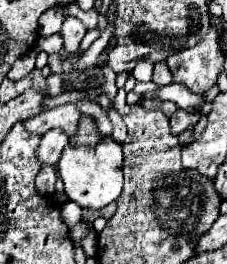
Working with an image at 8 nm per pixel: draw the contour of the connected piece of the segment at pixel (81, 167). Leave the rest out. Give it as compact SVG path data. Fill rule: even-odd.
M102 138L102 142L96 146L68 144L58 162L58 172L72 202L86 210L100 210L114 202L122 192L122 144L114 142L112 138Z

